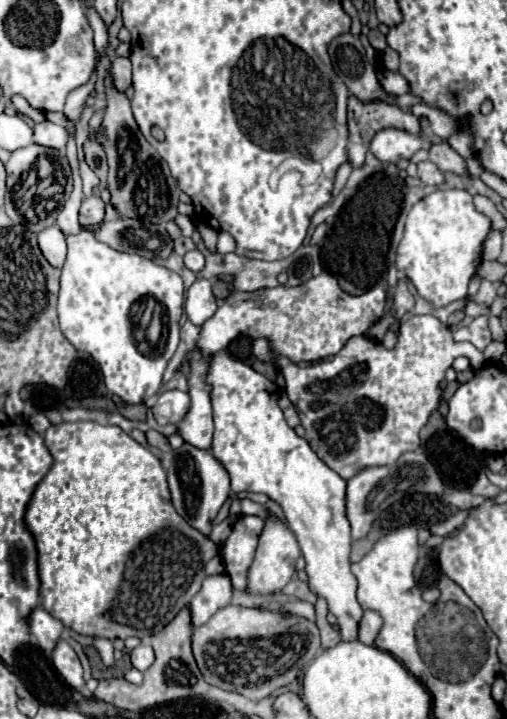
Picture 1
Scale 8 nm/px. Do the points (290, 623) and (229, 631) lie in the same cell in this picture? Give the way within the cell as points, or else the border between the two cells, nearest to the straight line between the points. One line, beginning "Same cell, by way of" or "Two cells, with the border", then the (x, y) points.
Same cell, by way of (259, 631)

